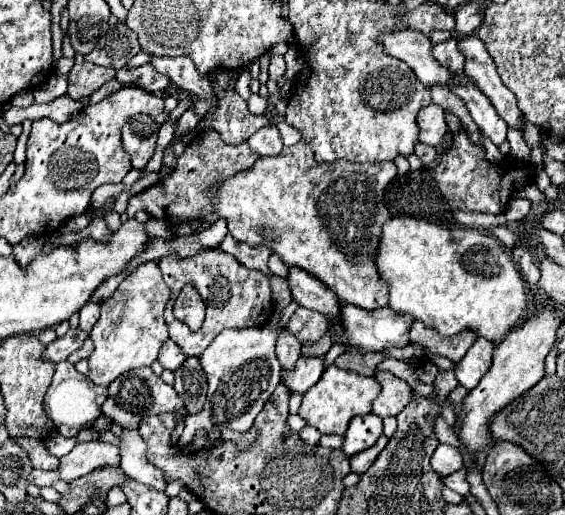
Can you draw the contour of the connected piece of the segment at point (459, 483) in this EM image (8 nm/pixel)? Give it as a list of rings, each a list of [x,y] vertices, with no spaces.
[[[462,467],[462,469],[454,471],[452,475],[444,477],[442,483],[444,483],[448,489],[452,489],[452,491],[464,495],[464,497],[470,493],[470,485],[468,485],[468,481],[466,481],[466,467]]]

